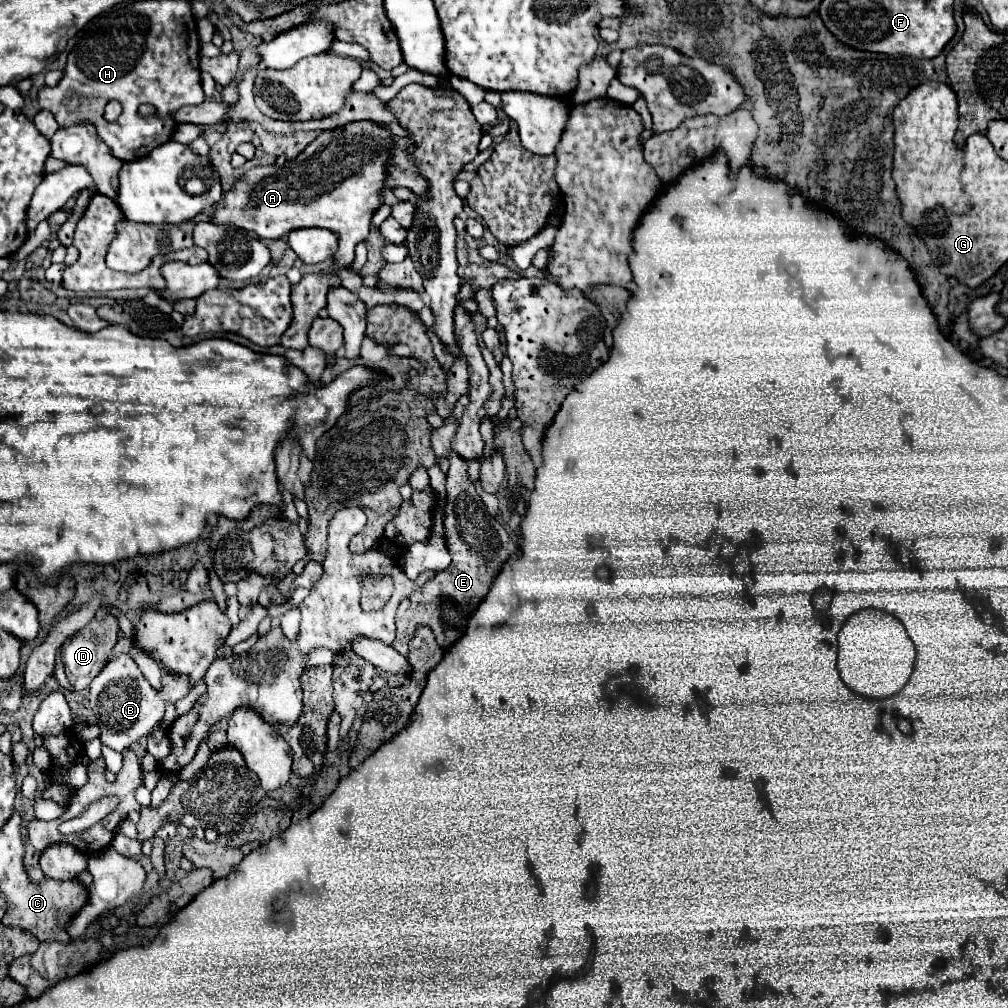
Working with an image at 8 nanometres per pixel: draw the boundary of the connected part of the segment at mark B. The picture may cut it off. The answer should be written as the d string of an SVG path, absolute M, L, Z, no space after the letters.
M126 654L114 656L102 668L102 672L90 682L88 702L90 702L92 712L96 714L98 726L102 730L100 742L116 752L130 748L130 744L138 742L140 738L146 738L148 734L152 734L156 730L158 722L164 716L164 702L168 702L170 698L172 698L172 702L176 702L192 690L188 680L184 680L180 676L168 676L166 672L162 672L162 684L164 684L164 690L156 692L148 684L146 678L130 678L130 666L126 666Z

